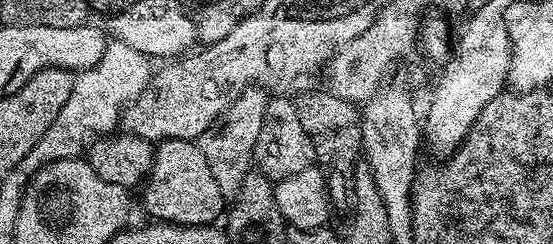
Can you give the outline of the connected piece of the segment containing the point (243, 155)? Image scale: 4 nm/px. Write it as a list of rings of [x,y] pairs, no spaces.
[[[261,87],[244,90],[228,110],[230,122],[227,125],[215,124],[213,129],[203,133],[200,138],[208,171],[212,171],[212,179],[216,179],[216,187],[220,187],[223,202],[232,203],[238,198],[240,187],[244,187],[244,175],[252,171],[256,138],[260,135],[260,123],[264,123],[267,100],[267,90]]]

